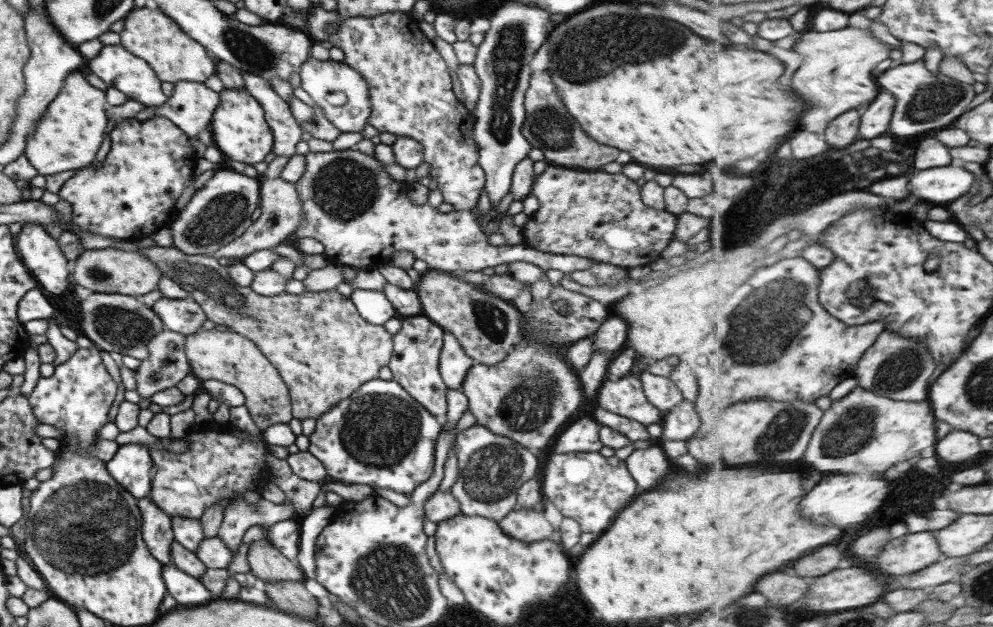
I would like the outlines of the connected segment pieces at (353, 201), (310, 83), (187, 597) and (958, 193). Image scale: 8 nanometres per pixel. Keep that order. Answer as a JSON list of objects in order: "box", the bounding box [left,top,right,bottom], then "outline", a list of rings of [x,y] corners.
[{"box":[293,147,596,273],"outline":[[[358,147],[341,151],[312,152],[305,154],[306,168],[302,178],[293,186],[298,198],[302,201],[305,218],[294,236],[298,238],[315,238],[325,246],[325,254],[331,261],[350,267],[365,267],[368,265],[383,268],[392,252],[408,250],[416,259],[423,260],[430,269],[452,273],[454,270],[476,272],[495,266],[505,267],[514,261],[533,263],[544,270],[558,269],[565,273],[586,270],[596,266],[596,261],[583,256],[561,255],[540,250],[534,250],[526,244],[498,245],[489,243],[489,233],[482,231],[480,220],[472,211],[450,211],[442,213],[436,207],[426,202],[423,205],[414,204],[408,198],[410,187],[404,182],[392,180],[383,162],[374,155],[368,156],[360,152]]]},{"box":[299,57,370,133],"outline":[[[310,57],[302,64],[299,71],[302,78],[300,86],[314,99],[314,102],[322,109],[326,119],[341,133],[362,132],[368,119],[370,119],[370,92],[366,86],[366,80],[362,80],[362,74],[354,71],[354,68],[346,66],[345,62],[334,60],[316,60]]]},{"box":[162,563,214,606],"outline":[[[173,563],[163,566],[162,574],[166,590],[176,598],[178,604],[200,606],[214,600],[212,592],[208,591],[206,586],[186,571],[176,568]]]},{"box":[912,166,976,202],"outline":[[[960,166],[930,168],[914,176],[912,192],[932,202],[952,202],[962,198],[976,184],[976,174]]]}]

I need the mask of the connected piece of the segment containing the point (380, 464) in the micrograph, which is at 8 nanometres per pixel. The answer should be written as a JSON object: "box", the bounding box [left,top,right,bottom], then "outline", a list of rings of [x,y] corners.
{"box":[309,378,442,496],"outline":[[[380,378],[361,384],[348,398],[330,407],[316,419],[315,430],[309,435],[311,452],[326,467],[327,474],[348,484],[368,484],[410,496],[415,488],[432,476],[435,467],[435,444],[442,430],[442,419],[430,414],[394,379]]]}

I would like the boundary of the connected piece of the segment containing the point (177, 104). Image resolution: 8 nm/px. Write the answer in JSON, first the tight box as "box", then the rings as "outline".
{"box":[134,81,221,138],"outline":[[[181,81],[174,84],[174,94],[167,98],[162,106],[156,108],[158,112],[148,108],[144,112],[138,112],[134,118],[146,121],[154,117],[154,115],[158,115],[158,117],[170,120],[176,127],[186,133],[189,138],[193,138],[197,137],[203,130],[210,129],[211,121],[216,108],[218,108],[218,104],[220,104],[220,99],[221,97],[218,92],[210,90],[203,83]]]}

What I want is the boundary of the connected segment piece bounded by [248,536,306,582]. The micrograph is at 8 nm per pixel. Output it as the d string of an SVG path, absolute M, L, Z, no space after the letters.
M268 536L250 543L248 564L258 580L303 582L306 579L303 570L295 562L288 560L268 542Z

